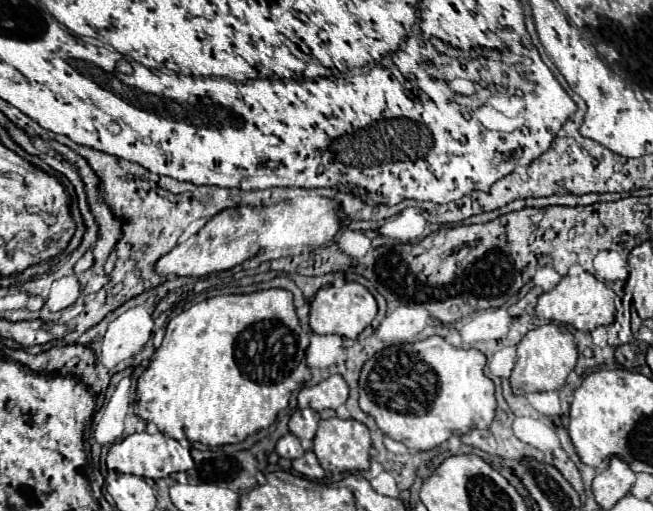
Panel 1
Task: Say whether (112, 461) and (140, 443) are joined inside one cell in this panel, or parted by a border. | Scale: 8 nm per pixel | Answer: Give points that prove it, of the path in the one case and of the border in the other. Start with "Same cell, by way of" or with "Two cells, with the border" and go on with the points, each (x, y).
Same cell, by way of (125, 448)

